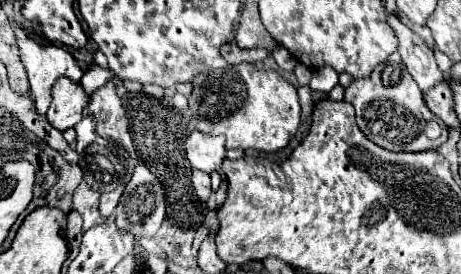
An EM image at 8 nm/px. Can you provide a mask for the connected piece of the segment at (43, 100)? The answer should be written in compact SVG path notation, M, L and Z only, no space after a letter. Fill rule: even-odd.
M30 37L20 39L18 47L20 47L22 63L28 71L30 91L36 101L36 109L40 115L46 115L50 101L52 101L52 95L50 95L52 83L60 75L66 75L72 81L80 81L84 71L76 63L76 59L70 55L70 51L62 47L36 43Z

